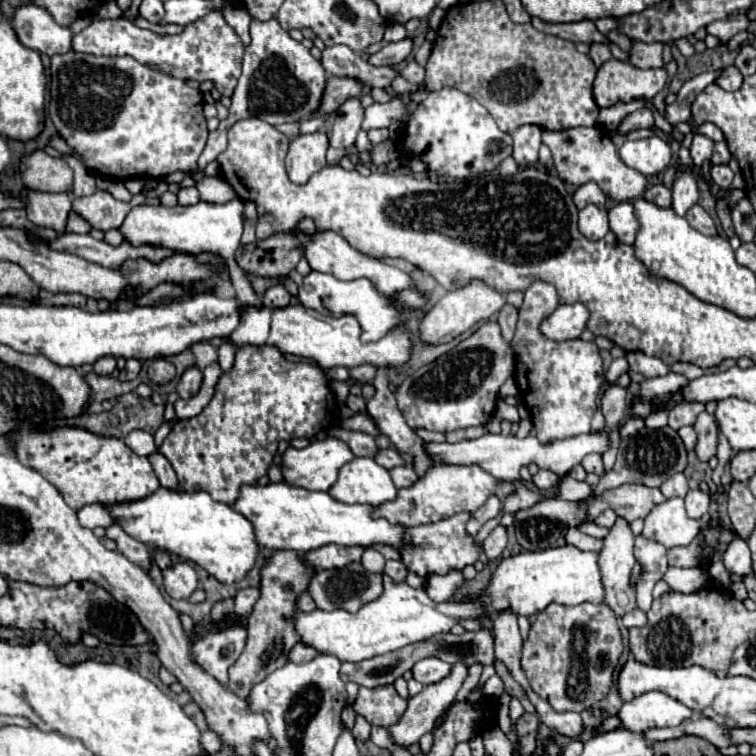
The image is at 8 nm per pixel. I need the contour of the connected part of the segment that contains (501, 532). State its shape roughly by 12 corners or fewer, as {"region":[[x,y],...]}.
{"region":[[496,526],[484,540],[488,560],[500,558],[508,544],[506,526]]}

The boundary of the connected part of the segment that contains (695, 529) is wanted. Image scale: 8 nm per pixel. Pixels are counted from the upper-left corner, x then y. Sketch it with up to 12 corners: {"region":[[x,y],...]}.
{"region":[[668,498],[644,518],[642,534],[666,548],[688,546],[700,520],[682,498]]}

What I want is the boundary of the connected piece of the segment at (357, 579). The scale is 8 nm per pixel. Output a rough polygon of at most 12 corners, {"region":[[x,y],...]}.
{"region":[[352,562],[320,570],[308,594],[320,610],[356,612],[382,594],[382,574]]}

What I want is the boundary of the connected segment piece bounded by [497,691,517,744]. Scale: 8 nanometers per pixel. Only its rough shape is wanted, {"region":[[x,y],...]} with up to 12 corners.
{"region":[[503,692],[498,700],[499,728],[516,744],[516,730],[509,718],[511,696]]}

